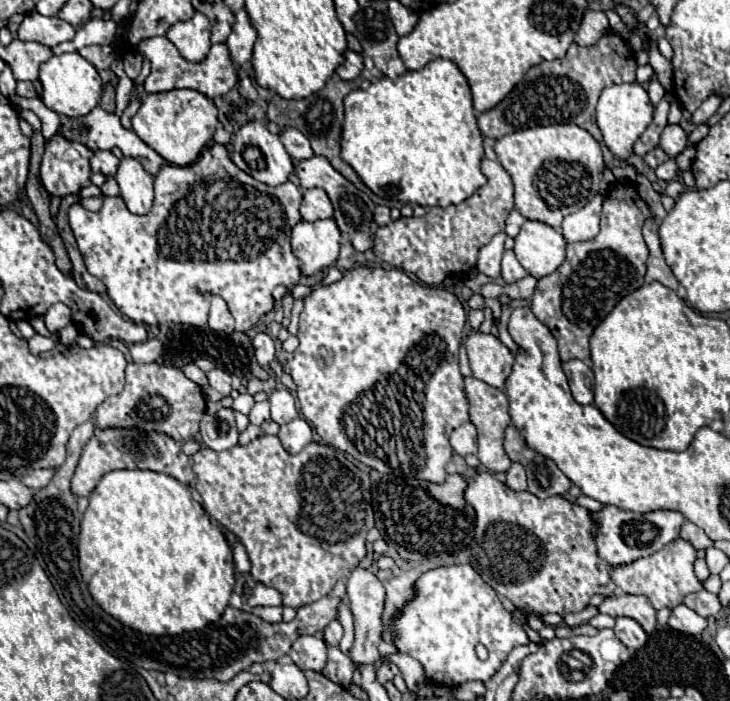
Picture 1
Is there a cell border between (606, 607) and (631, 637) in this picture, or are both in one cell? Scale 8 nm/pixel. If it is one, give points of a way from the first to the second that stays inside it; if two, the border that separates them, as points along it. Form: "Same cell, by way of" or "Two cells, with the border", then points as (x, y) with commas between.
Two cells, with the border (616, 619), (620, 617), (633, 618), (633, 620), (641, 624), (643, 630), (648, 635)

